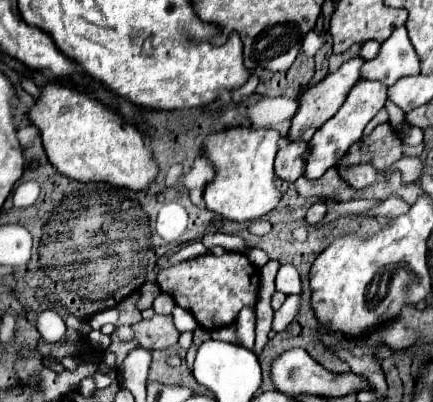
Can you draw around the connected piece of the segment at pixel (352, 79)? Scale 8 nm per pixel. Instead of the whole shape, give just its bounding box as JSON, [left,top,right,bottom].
[289,58,365,140]

